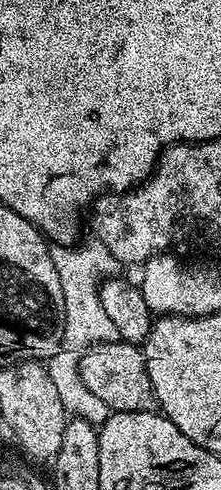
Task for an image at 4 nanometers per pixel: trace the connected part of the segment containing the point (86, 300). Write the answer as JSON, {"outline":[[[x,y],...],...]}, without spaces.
{"outline":[[[98,241],[84,242],[52,247],[54,269],[58,269],[58,281],[62,281],[62,297],[66,301],[66,329],[58,353],[47,360],[46,366],[50,381],[54,381],[58,398],[62,400],[67,414],[99,425],[108,420],[110,412],[106,401],[102,401],[86,385],[82,364],[85,353],[94,345],[114,343],[120,339],[118,329],[114,329],[114,321],[110,321],[106,309],[102,307],[100,285],[102,277],[115,276],[119,272],[116,270],[121,270],[122,264],[110,249],[106,249],[106,245]]]}

